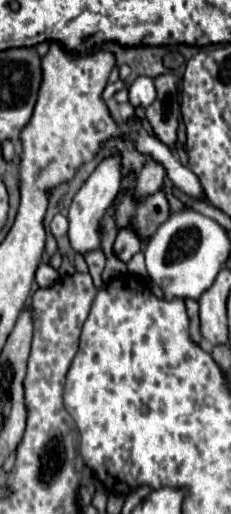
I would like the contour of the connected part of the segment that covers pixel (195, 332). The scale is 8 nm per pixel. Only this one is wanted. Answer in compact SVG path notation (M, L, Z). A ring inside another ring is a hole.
M187 300L187 314L189 314L189 336L195 344L201 344L201 334L199 334L199 306L195 300Z

